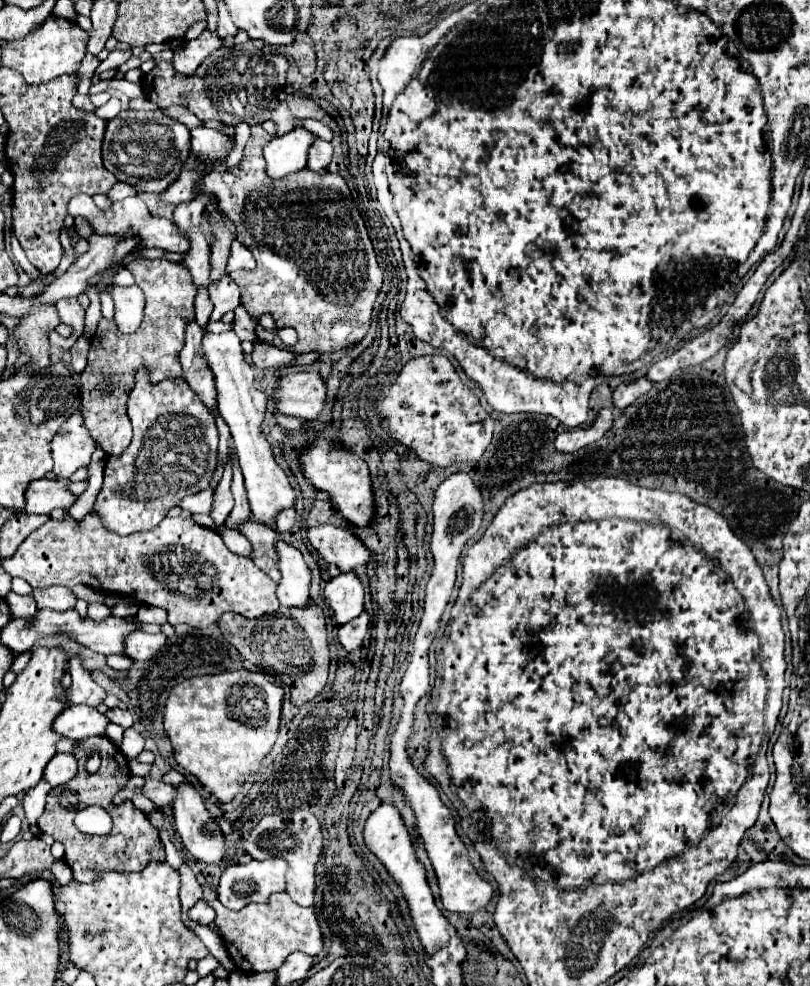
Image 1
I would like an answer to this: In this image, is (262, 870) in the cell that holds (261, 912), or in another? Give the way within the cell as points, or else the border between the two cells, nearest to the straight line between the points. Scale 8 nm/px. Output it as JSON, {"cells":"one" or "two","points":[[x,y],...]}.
{"cells":"two","points":[[218,900],[227,909],[240,911],[249,903],[267,902],[273,893],[285,892]]}

